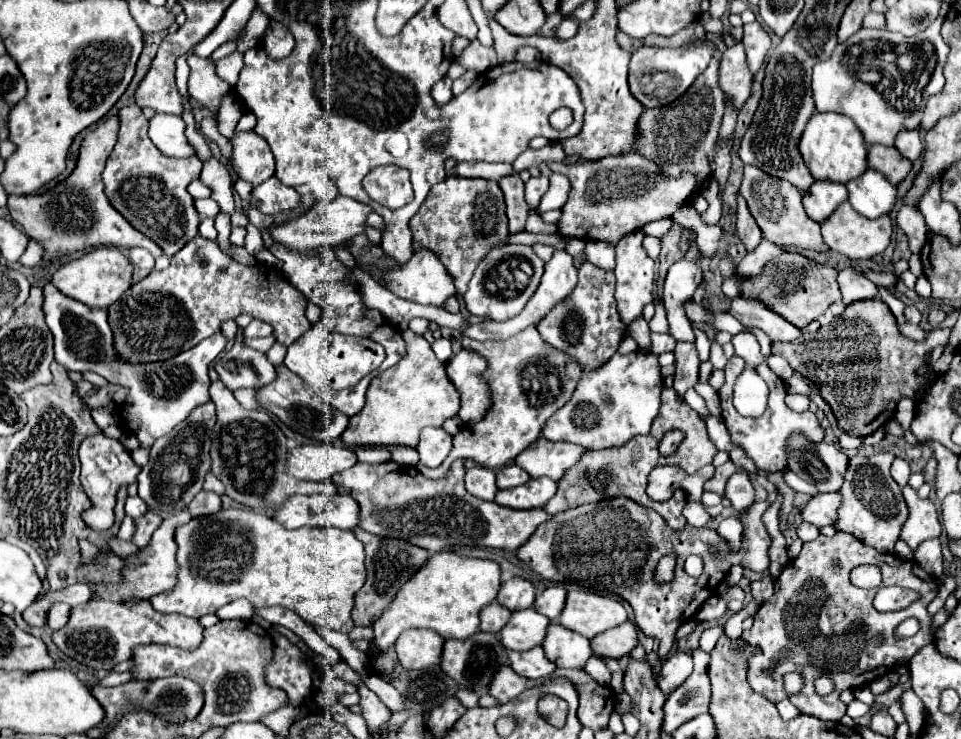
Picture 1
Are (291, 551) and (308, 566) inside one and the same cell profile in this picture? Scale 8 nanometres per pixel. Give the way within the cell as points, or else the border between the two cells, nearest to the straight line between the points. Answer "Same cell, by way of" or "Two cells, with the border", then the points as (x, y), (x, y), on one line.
Same cell, by way of (300, 558)

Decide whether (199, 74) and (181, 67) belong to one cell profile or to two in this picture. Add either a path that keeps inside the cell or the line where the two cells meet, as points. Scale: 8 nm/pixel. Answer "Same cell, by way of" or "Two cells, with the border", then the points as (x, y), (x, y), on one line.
Two cells, with the border (187, 58), (187, 64), (189, 67), (188, 95), (190, 95), (191, 99)

